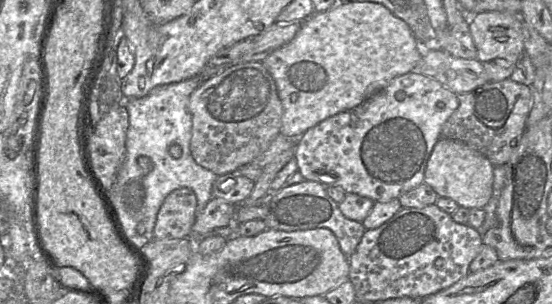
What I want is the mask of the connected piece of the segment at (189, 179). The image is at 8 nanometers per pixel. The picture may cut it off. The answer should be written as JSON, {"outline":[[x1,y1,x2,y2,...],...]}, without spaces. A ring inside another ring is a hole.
{"outline":[[195,76,191,79,177,83,169,83,153,88,146,96,141,98,127,98,124,100,124,106,129,114,129,126,126,134,126,157,118,170,116,180,110,190,107,190,109,199,114,208,118,224,130,244,134,247,143,247,153,239,153,230,158,211,166,198,173,190,179,188,191,189,197,198,196,215,200,214,207,203,212,198,212,185,217,175,212,171,200,166,192,157,190,151,190,142,192,137,192,115,189,110,189,99,191,94,206,80,201,76],[172,144,178,144,182,148,181,156,178,159,173,158,169,153,169,147],[147,156,153,163,153,169,149,173,144,173,138,165,138,158],[128,182,139,182,144,190,144,201,142,208,132,216,127,205,123,201,123,190],[138,222,142,222,146,228,144,235,139,235,136,231]]}

